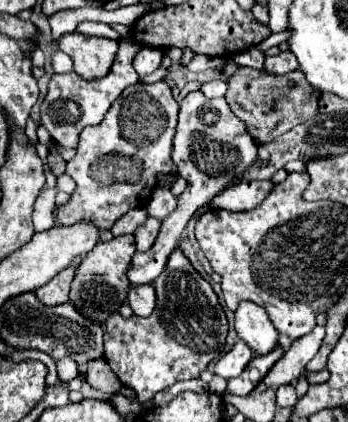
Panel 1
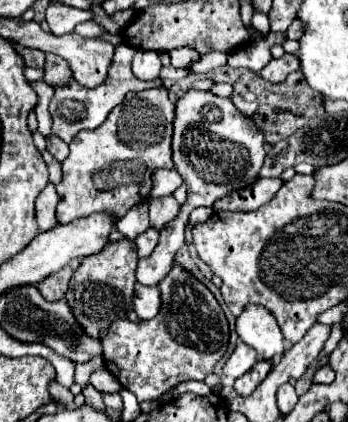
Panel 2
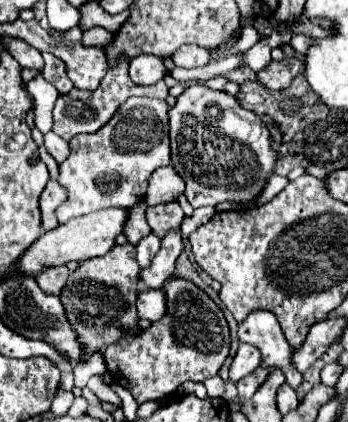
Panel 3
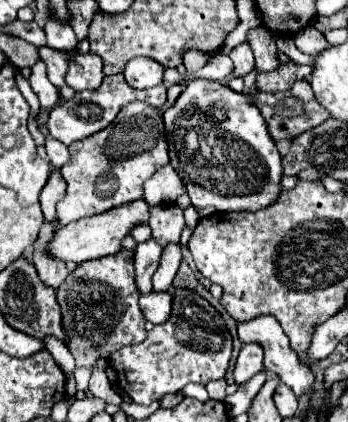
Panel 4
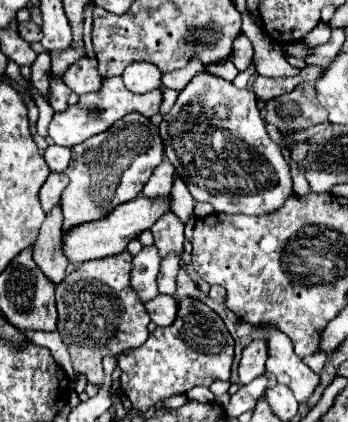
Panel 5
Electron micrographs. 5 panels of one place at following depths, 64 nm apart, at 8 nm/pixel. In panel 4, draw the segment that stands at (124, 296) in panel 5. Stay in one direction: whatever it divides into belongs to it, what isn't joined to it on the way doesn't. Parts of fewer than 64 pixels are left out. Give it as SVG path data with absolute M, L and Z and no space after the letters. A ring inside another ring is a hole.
M122 248L118 254L82 262L74 272L68 274L68 280L64 280L64 284L56 292L58 304L62 308L62 324L68 332L70 352L76 358L76 366L92 368L88 390L96 398L112 404L122 404L122 398L112 390L104 370L94 368L94 364L100 356L108 356L108 352L114 352L124 344L138 344L146 336L146 322L138 308L140 292L134 280L136 274L132 256L132 250Z

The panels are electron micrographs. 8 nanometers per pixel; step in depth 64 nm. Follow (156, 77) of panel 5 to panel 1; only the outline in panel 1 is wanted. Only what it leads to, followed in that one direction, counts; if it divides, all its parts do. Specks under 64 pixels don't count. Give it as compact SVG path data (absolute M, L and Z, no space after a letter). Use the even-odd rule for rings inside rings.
M144 46L134 58L134 68L136 68L138 74L150 74L150 72L160 68L160 60L162 60L162 50L160 48Z

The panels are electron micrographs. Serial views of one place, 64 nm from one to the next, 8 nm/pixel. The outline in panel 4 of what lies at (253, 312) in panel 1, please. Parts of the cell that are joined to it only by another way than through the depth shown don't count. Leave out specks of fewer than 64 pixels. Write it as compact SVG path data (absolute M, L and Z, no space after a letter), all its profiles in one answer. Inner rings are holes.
M260 314L260 316L256 316L256 318L248 320L248 322L238 324L238 338L240 338L242 342L256 342L256 344L260 344L262 350L264 350L264 368L270 370L270 372L274 372L274 374L278 374L280 380L282 380L288 388L292 388L296 396L312 390L314 376L312 376L310 368L304 366L304 364L300 362L298 354L290 348L288 336L284 334L284 330L280 328L280 324L278 324L278 320L276 320L274 316Z

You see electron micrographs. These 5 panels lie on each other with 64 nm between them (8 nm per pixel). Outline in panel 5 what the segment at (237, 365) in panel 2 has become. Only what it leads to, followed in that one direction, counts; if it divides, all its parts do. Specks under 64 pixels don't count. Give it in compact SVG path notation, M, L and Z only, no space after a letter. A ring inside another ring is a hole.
M252 340L240 358L238 364L238 384L248 384L260 374L264 374L264 360L266 360L266 344L264 340Z

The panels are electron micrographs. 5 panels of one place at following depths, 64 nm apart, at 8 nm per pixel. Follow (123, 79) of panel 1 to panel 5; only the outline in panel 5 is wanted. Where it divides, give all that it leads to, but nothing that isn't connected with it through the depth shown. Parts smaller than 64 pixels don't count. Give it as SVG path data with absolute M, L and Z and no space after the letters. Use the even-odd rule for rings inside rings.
M120 76L118 78L106 78L98 92L90 92L86 96L80 96L80 100L76 104L68 106L64 112L56 112L52 116L50 126L48 126L48 136L56 144L72 148L74 144L80 144L86 138L108 130L116 120L120 120L120 116L126 116L132 110L144 112L144 116L152 118L154 114L158 114L160 104L162 104L162 90L152 90L152 92L146 92L146 94L134 94L134 92L126 90Z

